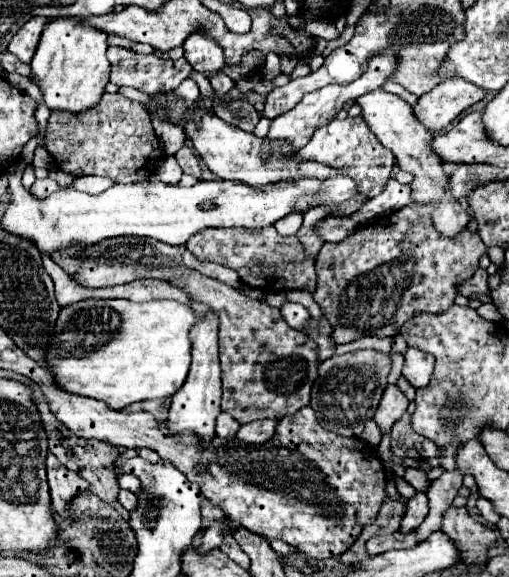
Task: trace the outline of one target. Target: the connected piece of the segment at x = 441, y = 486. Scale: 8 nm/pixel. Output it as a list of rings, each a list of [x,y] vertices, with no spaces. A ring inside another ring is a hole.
[[[457,470],[451,472],[443,472],[437,480],[431,482],[429,490],[427,490],[427,498],[429,498],[429,514],[425,518],[425,522],[417,528],[417,542],[423,542],[429,538],[429,534],[441,530],[441,522],[443,522],[443,514],[445,510],[451,506],[453,498],[457,496],[457,490],[463,484],[463,476]]]

